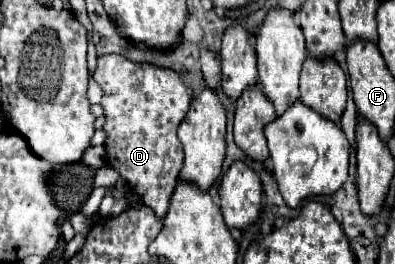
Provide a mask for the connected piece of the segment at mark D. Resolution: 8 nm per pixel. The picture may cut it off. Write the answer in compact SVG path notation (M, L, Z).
M120 54L98 56L94 80L104 90L100 106L106 118L104 148L108 164L120 172L142 202L162 220L184 166L184 152L176 130L190 108L190 94L172 68L132 62Z

